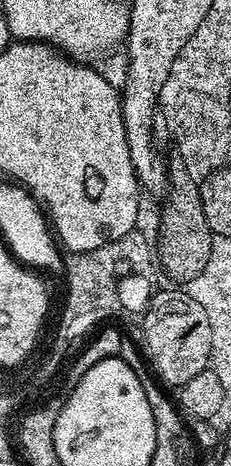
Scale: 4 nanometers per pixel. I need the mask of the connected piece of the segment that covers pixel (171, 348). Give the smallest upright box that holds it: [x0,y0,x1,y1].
[142,290,211,389]

